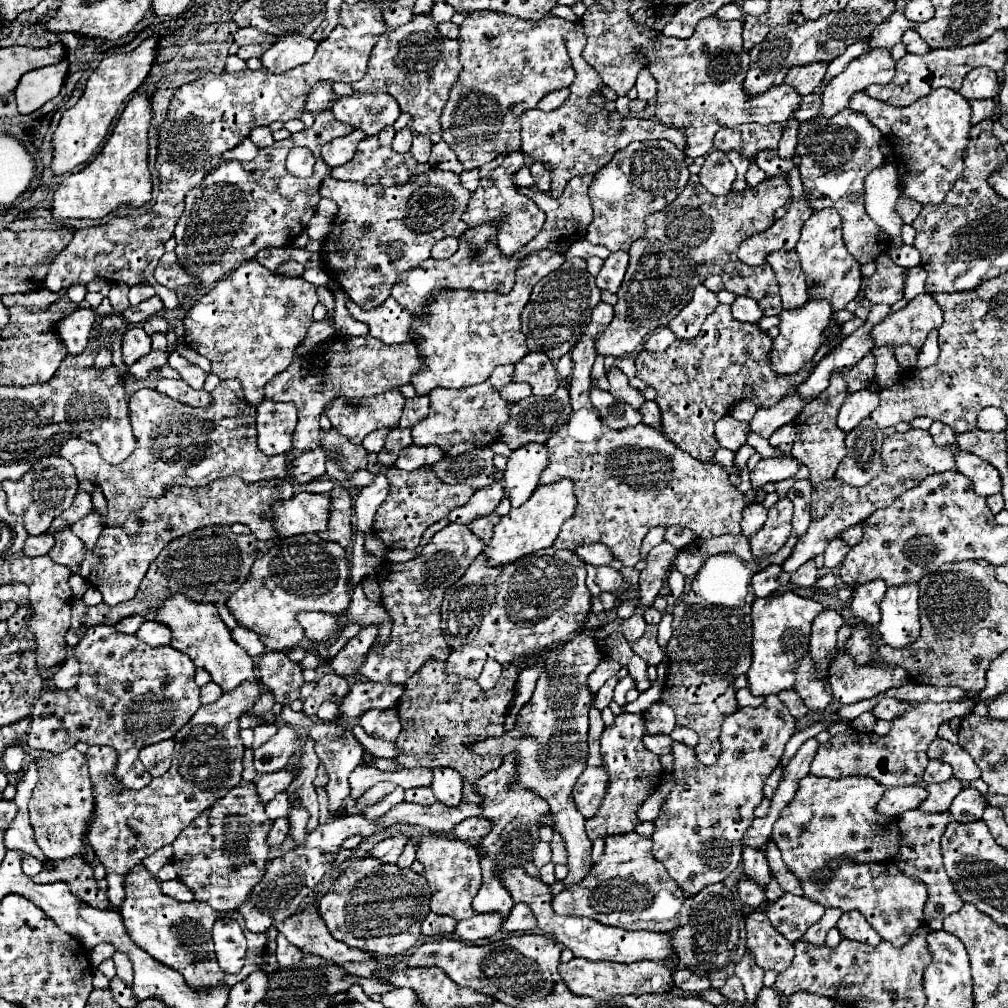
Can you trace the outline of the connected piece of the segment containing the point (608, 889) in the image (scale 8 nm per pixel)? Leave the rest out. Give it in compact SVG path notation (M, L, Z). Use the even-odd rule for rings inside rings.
M629 832L605 840L605 852L599 862L591 866L589 876L557 894L553 898L553 910L563 916L587 916L625 930L671 932L689 922L691 902L693 896L685 896L685 892L677 888L677 882L665 872L665 866L655 860L651 838Z

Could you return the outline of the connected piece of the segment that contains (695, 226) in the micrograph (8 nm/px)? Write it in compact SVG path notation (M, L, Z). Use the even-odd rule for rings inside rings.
M783 176L747 186L745 194L739 196L715 196L705 186L689 182L673 204L647 218L647 234L629 248L629 268L617 292L615 318L595 340L597 354L623 358L635 352L651 332L667 326L689 304L695 286L711 275L720 275L725 289L735 296L753 298L765 316L779 316L781 298L773 268L769 264L741 264L737 248L751 234L767 230L775 222L773 212L789 198L791 190ZM687 240L699 240L699 244L687 244Z

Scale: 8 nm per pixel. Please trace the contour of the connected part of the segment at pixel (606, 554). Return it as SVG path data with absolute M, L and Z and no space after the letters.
M581 544L573 552L585 564L593 564L593 566L613 566L617 570L621 568L621 562L613 558L613 554L609 552L609 548L605 548L605 544Z

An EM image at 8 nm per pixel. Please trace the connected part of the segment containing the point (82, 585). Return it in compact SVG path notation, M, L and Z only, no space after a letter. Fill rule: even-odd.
M73 574L73 578L71 578L71 590L73 590L73 596L75 598L83 598L83 594L87 592L87 588L89 588L89 582L85 580L85 578L81 578L81 576L77 576L77 574Z

